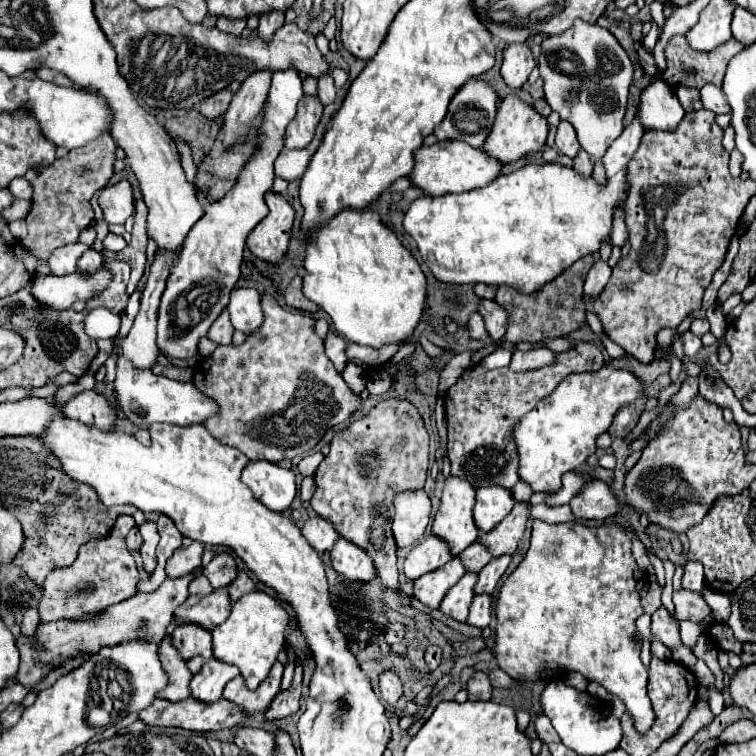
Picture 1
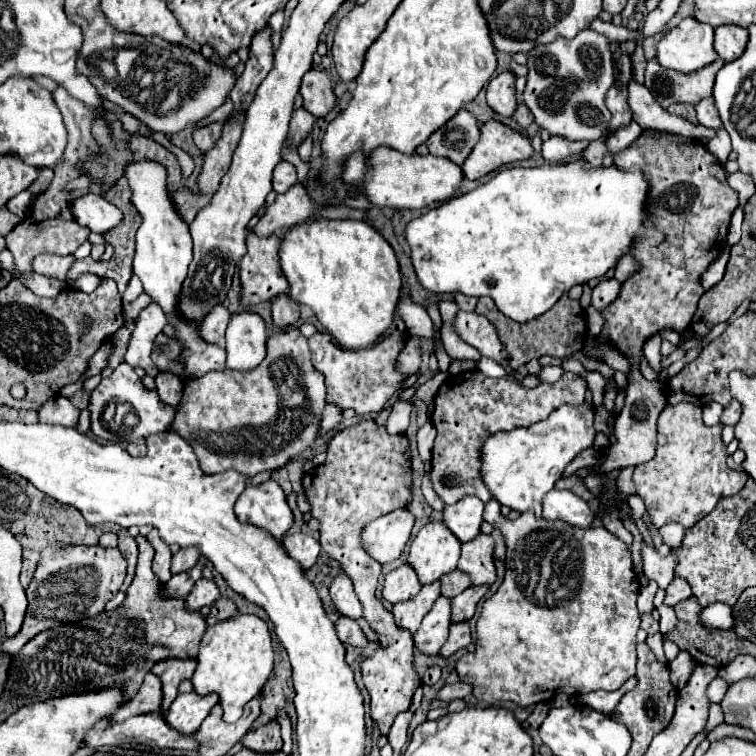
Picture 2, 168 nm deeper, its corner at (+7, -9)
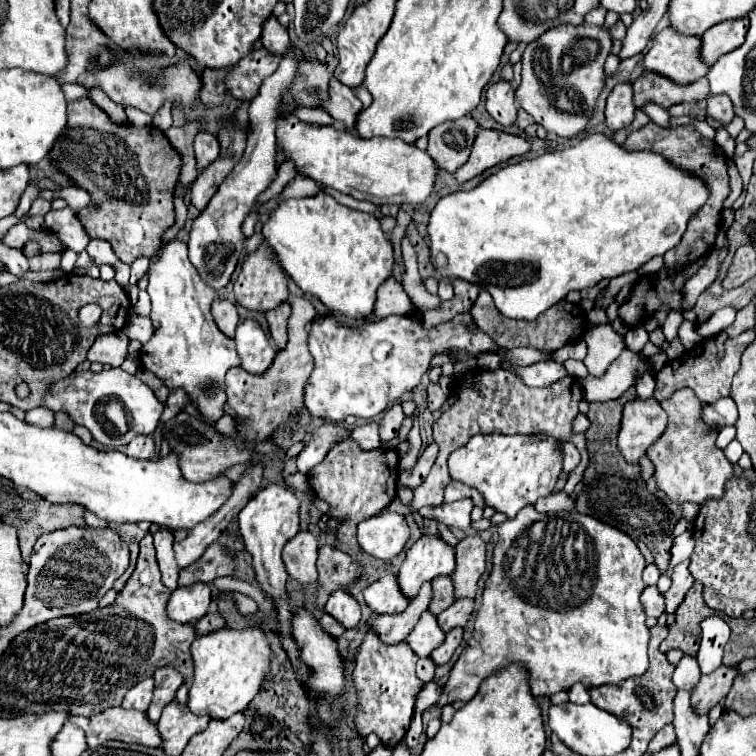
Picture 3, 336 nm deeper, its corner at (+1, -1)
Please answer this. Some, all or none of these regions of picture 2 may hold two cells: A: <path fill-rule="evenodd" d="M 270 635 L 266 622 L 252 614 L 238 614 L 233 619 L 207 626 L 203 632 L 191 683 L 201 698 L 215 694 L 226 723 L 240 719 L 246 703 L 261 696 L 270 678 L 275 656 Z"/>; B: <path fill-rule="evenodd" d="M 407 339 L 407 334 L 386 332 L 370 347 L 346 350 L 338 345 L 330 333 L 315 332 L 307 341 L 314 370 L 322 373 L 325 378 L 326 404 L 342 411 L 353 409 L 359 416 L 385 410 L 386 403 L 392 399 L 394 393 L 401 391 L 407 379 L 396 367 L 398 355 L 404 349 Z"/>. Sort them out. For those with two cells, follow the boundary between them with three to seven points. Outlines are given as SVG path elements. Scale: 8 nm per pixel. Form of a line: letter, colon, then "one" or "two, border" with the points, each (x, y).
A: one
B: one

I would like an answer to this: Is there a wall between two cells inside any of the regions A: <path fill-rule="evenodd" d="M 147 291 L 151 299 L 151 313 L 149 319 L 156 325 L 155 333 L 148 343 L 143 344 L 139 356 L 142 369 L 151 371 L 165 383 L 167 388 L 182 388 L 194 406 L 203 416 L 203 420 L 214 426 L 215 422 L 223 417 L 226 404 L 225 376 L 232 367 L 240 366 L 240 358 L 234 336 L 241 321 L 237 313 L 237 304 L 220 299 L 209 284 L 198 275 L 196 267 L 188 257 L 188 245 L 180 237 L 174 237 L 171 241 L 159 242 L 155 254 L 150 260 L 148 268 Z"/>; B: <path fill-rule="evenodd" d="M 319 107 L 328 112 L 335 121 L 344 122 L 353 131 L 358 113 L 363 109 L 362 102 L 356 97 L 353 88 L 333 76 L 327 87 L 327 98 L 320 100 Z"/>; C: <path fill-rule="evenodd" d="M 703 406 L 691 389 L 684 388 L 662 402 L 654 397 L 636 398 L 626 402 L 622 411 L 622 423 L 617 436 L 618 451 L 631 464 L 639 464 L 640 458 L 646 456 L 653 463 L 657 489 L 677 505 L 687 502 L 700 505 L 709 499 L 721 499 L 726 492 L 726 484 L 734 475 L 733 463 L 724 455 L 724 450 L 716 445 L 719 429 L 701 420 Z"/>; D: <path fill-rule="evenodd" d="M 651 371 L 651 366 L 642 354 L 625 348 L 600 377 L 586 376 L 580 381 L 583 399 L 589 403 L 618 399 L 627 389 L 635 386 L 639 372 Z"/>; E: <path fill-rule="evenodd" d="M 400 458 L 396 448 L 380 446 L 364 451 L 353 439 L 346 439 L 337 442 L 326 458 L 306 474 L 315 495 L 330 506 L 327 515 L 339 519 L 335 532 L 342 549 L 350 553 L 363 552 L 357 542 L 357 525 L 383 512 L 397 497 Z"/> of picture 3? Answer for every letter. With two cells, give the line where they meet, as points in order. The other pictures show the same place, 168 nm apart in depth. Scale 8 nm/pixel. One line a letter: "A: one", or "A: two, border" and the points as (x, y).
A: two, border (216, 294), (210, 304), (211, 317), (225, 334), (233, 338)
B: one
C: two, border (660, 402), (659, 404), (666, 415), (666, 427), (645, 451), (645, 455)
D: one
E: one

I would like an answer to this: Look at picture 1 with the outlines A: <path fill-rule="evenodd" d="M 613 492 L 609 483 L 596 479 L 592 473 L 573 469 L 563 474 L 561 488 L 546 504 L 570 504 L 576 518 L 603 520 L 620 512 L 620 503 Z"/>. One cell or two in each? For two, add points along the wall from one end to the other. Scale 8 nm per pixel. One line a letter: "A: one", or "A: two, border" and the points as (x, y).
A: two, border (594, 478), (570, 500), (570, 503)

